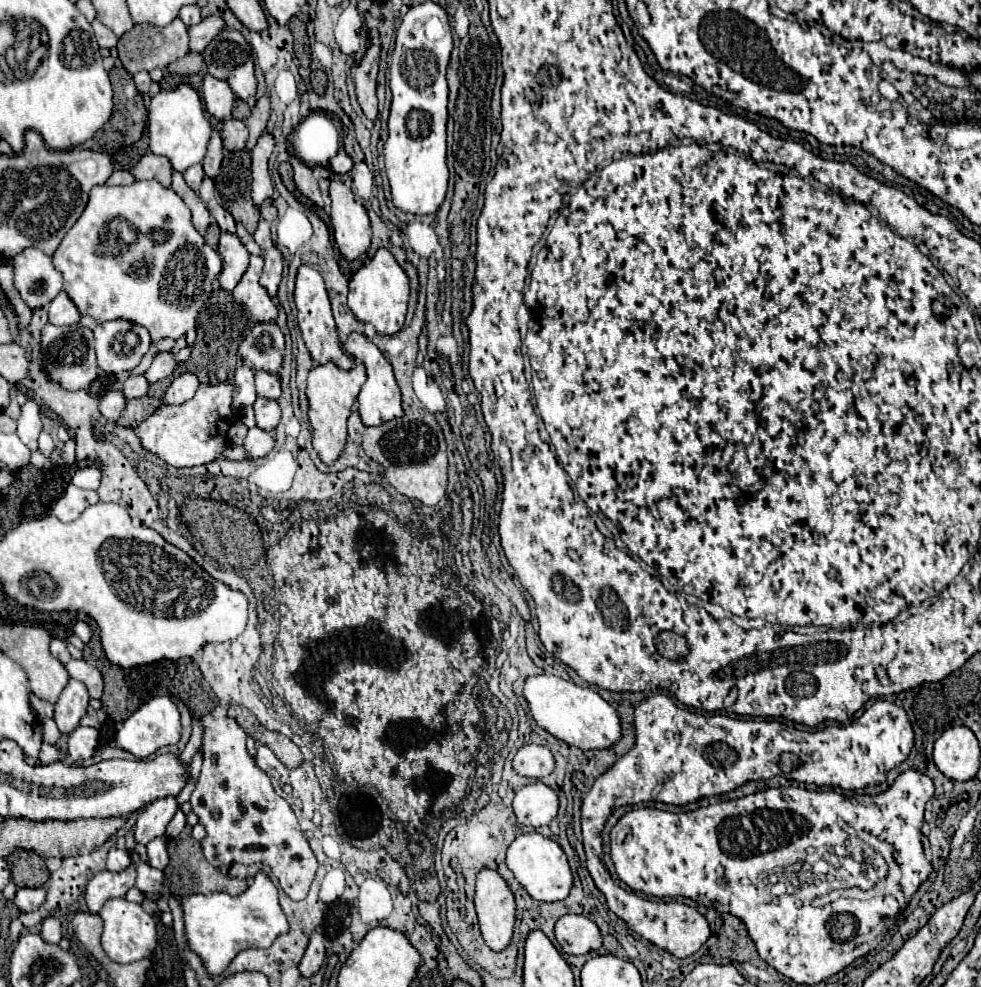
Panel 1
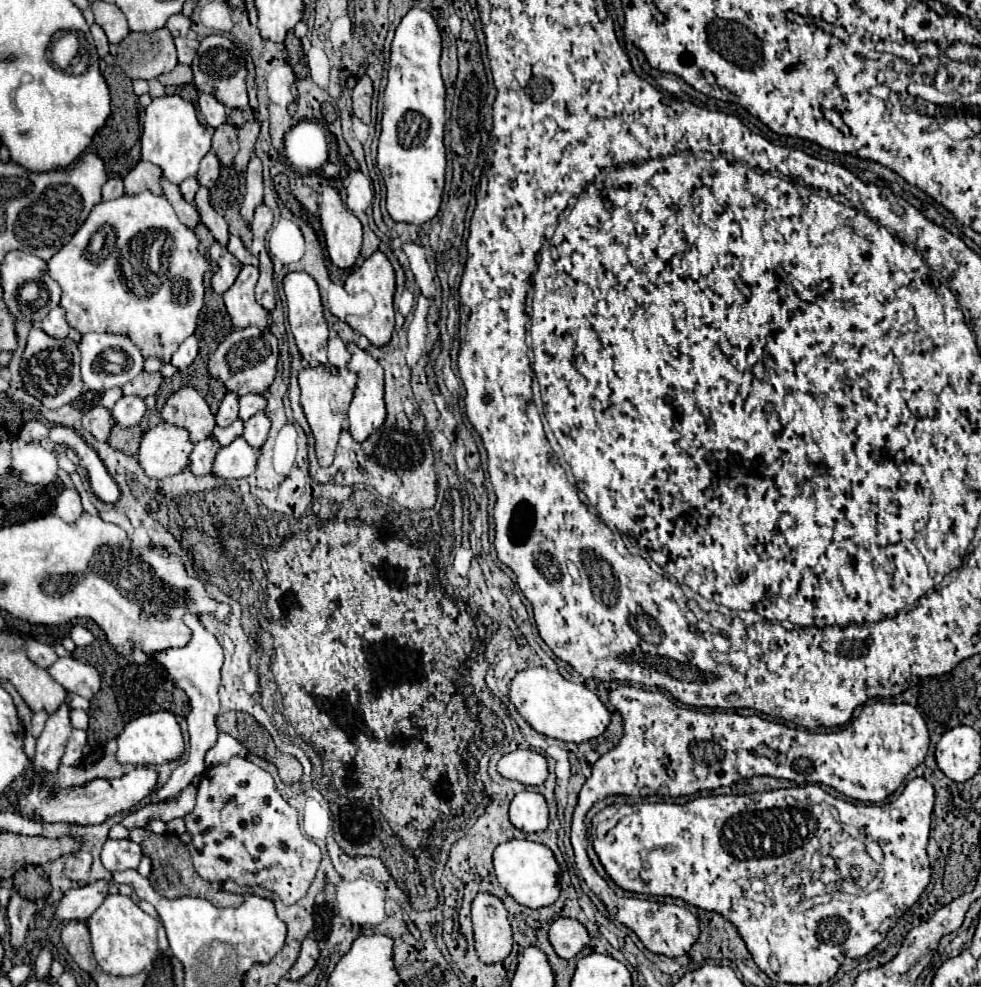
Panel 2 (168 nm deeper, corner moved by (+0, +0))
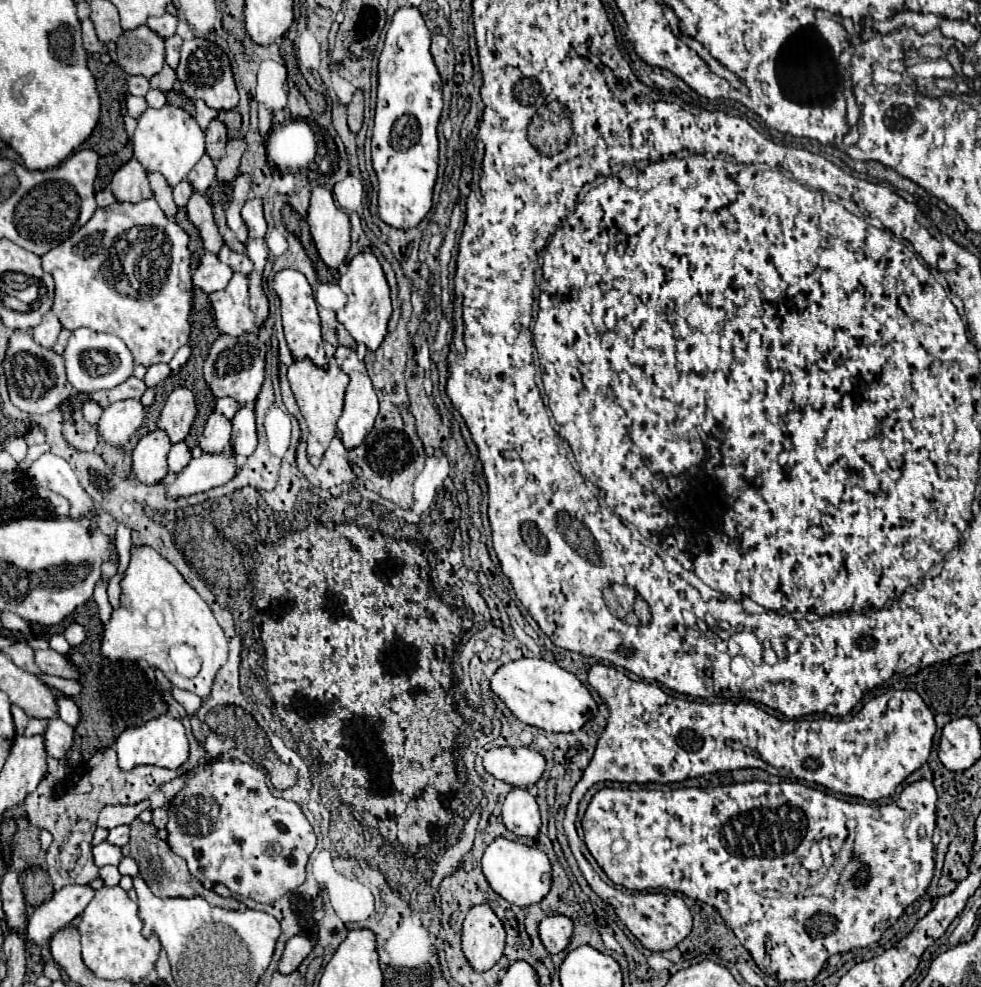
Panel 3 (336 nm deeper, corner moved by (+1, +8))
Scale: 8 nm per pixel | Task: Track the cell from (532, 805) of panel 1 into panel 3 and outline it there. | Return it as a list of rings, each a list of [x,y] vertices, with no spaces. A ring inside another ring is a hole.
[[[514,787],[502,805],[502,821],[518,837],[536,837],[540,829],[536,799],[526,789]]]

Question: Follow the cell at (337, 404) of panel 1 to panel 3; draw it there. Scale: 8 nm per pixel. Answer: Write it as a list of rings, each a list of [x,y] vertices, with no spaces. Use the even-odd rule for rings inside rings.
[[[302,359],[302,361],[294,361],[288,367],[288,381],[292,385],[296,403],[300,407],[302,417],[306,419],[306,425],[308,425],[308,431],[310,431],[308,461],[312,465],[320,465],[330,441],[336,437],[336,423],[338,423],[338,417],[342,415],[348,377],[336,363],[330,363],[328,369],[324,369],[324,367],[314,365],[310,359]]]

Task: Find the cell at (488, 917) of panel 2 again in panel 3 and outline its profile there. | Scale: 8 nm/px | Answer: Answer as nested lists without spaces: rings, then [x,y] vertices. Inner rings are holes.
[[[474,905],[462,929],[462,949],[470,965],[478,971],[490,969],[502,957],[504,941],[504,925],[490,905]]]

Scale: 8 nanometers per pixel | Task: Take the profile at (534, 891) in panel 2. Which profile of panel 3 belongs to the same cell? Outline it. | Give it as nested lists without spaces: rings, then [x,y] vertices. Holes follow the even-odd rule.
[[[494,839],[486,847],[486,853],[482,857],[482,871],[490,887],[500,897],[520,907],[540,903],[548,895],[550,883],[552,883],[552,865],[548,861],[548,855],[536,845],[526,845],[510,839]]]

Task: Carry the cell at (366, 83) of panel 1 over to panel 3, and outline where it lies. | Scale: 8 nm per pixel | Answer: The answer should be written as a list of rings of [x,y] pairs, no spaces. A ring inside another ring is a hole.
[[[358,89],[352,97],[352,101],[348,103],[348,125],[354,133],[358,133],[362,129],[362,119],[364,119],[364,95]]]

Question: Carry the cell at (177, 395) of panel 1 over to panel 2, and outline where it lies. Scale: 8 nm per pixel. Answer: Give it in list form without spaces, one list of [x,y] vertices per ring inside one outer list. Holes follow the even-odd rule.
[[[183,387],[173,393],[167,399],[161,417],[171,425],[185,427],[189,431],[191,443],[211,437],[211,431],[215,427],[215,417],[209,405],[193,387]]]

